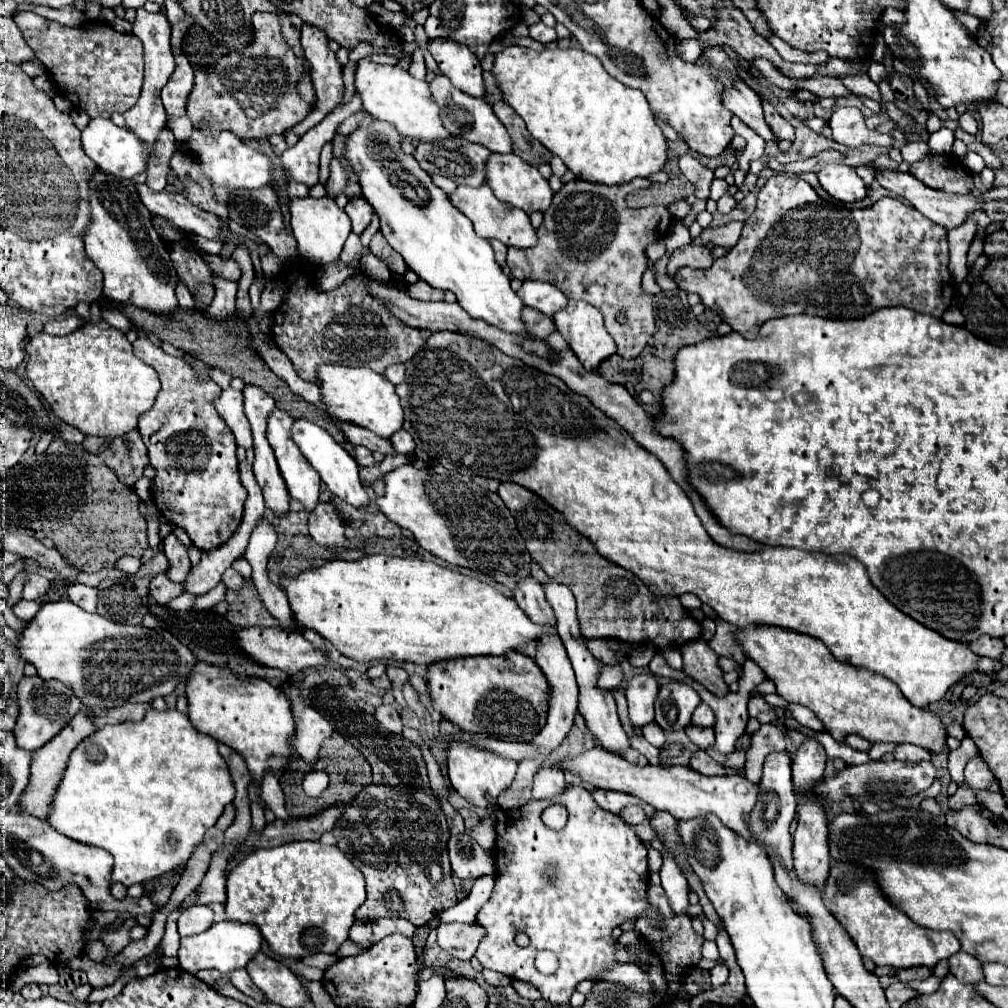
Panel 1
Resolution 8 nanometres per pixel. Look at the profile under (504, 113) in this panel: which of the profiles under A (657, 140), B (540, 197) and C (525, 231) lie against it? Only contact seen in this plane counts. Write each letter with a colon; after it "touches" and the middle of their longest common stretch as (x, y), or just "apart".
A: touches (526, 127)
B: touches (525, 160)
C: apart

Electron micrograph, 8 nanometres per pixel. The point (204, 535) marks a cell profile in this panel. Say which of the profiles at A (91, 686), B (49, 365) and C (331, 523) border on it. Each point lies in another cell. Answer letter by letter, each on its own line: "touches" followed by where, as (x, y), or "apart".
A: apart
B: touches (157, 377)
C: apart

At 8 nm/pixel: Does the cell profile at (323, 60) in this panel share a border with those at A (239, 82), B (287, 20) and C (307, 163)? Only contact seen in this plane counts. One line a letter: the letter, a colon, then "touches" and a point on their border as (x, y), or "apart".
A: touches (299, 122)
B: touches (299, 41)
C: touches (318, 123)

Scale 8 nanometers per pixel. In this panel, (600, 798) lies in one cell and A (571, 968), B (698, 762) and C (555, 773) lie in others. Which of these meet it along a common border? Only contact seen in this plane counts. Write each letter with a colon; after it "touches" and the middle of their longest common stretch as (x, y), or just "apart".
A: touches (601, 807)
B: apart
C: apart

